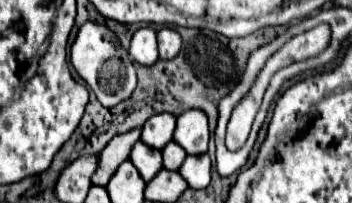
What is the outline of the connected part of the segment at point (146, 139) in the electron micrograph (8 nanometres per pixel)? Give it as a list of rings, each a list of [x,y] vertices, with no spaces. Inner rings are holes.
[[[162,112],[148,118],[148,122],[142,126],[142,142],[162,150],[174,136],[176,130],[176,116]]]

